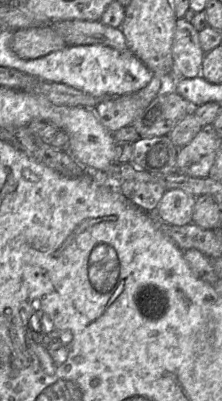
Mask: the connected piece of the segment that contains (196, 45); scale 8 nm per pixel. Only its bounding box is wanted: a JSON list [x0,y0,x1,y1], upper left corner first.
[172,18,204,78]

